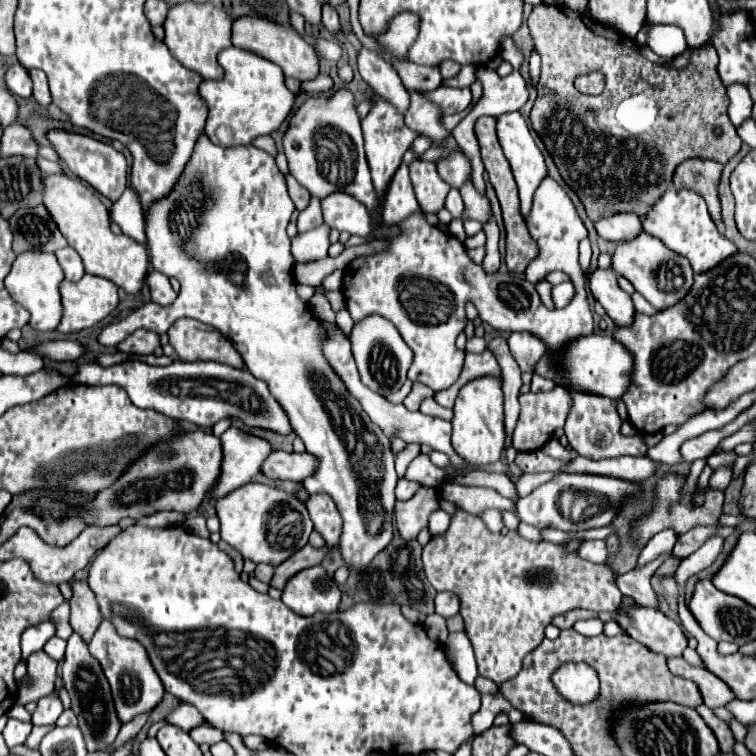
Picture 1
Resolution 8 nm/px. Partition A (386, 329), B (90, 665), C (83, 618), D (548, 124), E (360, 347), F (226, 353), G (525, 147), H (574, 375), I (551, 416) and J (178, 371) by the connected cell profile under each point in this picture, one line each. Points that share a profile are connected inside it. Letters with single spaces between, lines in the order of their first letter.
A E
B
C
D
F
G
H
I
J

